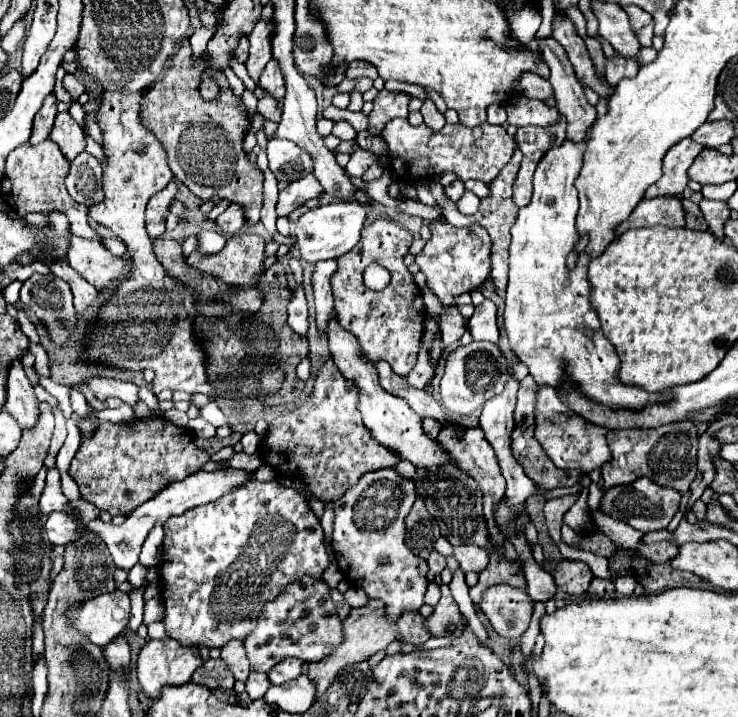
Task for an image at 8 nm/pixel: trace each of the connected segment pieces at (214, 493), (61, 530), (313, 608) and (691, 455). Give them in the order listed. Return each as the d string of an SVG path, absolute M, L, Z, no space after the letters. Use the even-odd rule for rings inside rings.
M226 468L226 470L218 470L218 472L198 472L198 474L192 474L188 476L184 482L176 482L172 486L168 486L166 490L162 490L156 498L144 502L140 508L136 508L128 520L122 524L122 526L114 526L112 522L110 524L104 524L102 520L94 520L90 522L86 528L90 532L94 532L94 536L98 536L104 544L108 544L108 550L116 562L116 566L120 570L126 570L130 572L134 564L138 564L138 554L140 554L140 546L142 542L146 540L148 532L156 526L156 524L164 524L168 518L172 516L178 516L182 514L184 510L190 510L192 506L200 506L200 504L208 504L208 502L214 502L218 500L222 494L226 494L228 490L236 488L238 484L244 484L246 480L250 478L250 472L246 470L232 470L232 468Z
M52 512L46 520L46 536L52 544L68 544L76 538L80 538L80 524L70 520L64 512Z
M302 578L300 582L288 586L276 602L268 602L268 606L264 606L264 614L260 614L260 622L244 646L252 670L268 672L276 662L288 656L296 656L304 662L320 660L332 652L340 638L342 622L336 614L334 602L330 600L330 588L324 580Z
M692 420L664 424L660 428L632 428L632 430L608 430L608 446L612 460L602 466L604 488L634 482L640 476L648 476L652 482L674 488L680 494L690 490L696 476L696 450L700 430Z

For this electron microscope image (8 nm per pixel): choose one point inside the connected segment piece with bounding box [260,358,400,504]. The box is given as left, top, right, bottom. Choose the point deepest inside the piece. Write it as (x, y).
(325, 445)

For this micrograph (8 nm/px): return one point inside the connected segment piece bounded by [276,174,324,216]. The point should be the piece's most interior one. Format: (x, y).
(298, 192)

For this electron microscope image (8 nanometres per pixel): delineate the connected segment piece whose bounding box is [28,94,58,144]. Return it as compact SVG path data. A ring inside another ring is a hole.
M50 94L46 100L44 100L44 106L40 108L40 112L36 114L34 118L34 128L32 128L32 136L30 136L30 144L38 144L42 140L46 140L50 136L50 130L52 130L52 124L54 124L54 118L56 118L58 110L56 110L56 96Z

